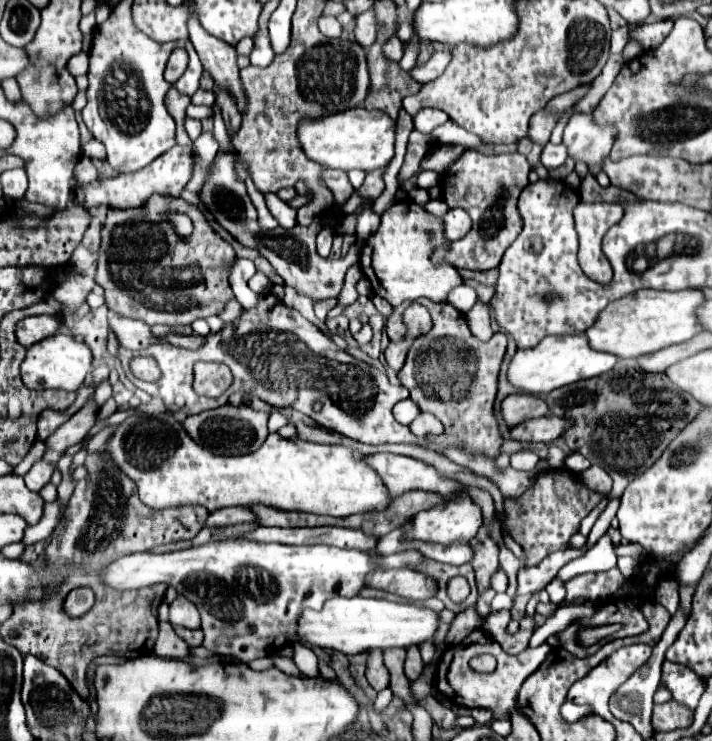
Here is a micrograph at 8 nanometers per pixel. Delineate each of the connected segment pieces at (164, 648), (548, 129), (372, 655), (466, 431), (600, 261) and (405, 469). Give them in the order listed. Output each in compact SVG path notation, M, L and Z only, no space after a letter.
M160 621L160 635L156 639L154 651L160 653L160 655L170 655L170 657L186 657L186 655L190 655L188 643L174 633L170 623L164 623L164 621Z
M578 87L574 91L568 91L568 93L562 93L550 99L550 103L532 117L532 137L530 139L536 141L538 145L546 145L558 117L564 113L566 107L572 107L586 93L586 89L588 87Z
M374 649L368 651L368 663L366 663L366 679L372 685L374 691L382 691L384 687L388 687L390 681L390 673L382 663L382 651Z
M424 297L420 303L430 311L434 325L426 335L414 339L406 355L406 363L398 371L398 379L402 387L410 391L410 399L420 407L420 411L432 413L442 421L444 433L430 437L434 445L462 447L472 455L496 459L504 439L498 431L492 407L498 391L496 381L500 363L506 353L506 335L498 331L492 339L480 341L470 333L464 313L460 313L454 305L434 303Z
M584 203L574 209L576 231L580 237L578 261L582 271L596 283L608 285L612 281L612 267L602 253L604 233L616 225L624 215L624 207L618 203Z
M374 453L362 459L366 461L368 467L374 467L374 471L382 477L382 483L392 497L400 497L402 493L412 489L432 491L440 495L448 495L462 489L462 483L442 477L440 473L436 473L434 467L412 457L402 457L392 453Z

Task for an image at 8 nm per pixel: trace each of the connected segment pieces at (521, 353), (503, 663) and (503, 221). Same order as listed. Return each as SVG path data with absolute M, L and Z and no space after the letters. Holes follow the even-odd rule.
M584 335L574 337L546 337L534 349L516 349L508 365L508 383L526 393L550 393L558 387L576 383L580 379L590 379L600 373L610 371L616 365L616 357L610 353L600 353L588 347Z
M474 629L472 637L468 637L468 641L462 641L454 647L446 647L446 651L442 653L442 657L438 661L438 689L456 705L470 707L470 709L472 707L490 709L490 711L502 715L506 709L516 705L520 685L524 683L524 679L528 675L532 675L540 667L540 663L546 659L550 649L552 647L548 643L542 643L540 647L528 647L520 655L512 657L512 655L504 653L500 643L494 641L492 637L488 637L482 629ZM480 653L490 653L496 657L498 665L492 673L478 673L468 665L468 661Z
M466 149L458 161L452 163L446 173L442 173L440 183L444 189L444 201L450 207L460 207L472 217L472 231L432 253L434 263L450 263L458 269L486 271L500 265L504 251L514 243L522 231L522 217L518 213L520 191L528 185L530 165L524 155L484 155L476 149Z

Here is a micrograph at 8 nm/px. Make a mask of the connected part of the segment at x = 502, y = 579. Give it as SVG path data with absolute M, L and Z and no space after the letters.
M500 569L500 571L496 571L494 575L492 575L492 579L490 579L490 585L492 585L492 589L494 591L498 591L498 593L504 593L506 591L506 587L508 587L508 577L506 577L506 573Z

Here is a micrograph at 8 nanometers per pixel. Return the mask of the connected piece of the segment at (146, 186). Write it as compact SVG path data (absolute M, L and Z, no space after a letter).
M176 145L174 149L166 151L166 155L160 155L154 159L154 163L146 165L142 171L130 173L130 175L116 175L110 179L100 179L96 183L84 185L84 209L94 209L94 207L108 207L108 209L140 209L148 203L148 199L158 193L158 195L170 195L172 199L178 199L182 195L184 185L188 183L192 175L192 165L194 165L194 149L192 147L180 147Z

